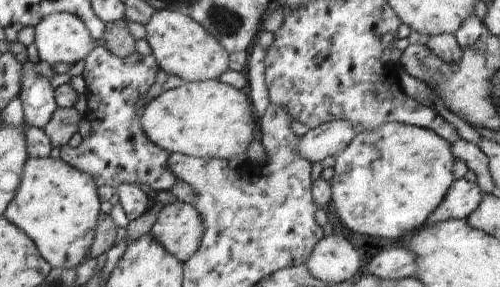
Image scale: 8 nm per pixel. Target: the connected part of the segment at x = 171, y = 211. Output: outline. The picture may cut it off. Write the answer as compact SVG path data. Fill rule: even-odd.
M178 201L162 207L150 231L154 241L183 263L196 253L203 234L204 227L196 206Z

